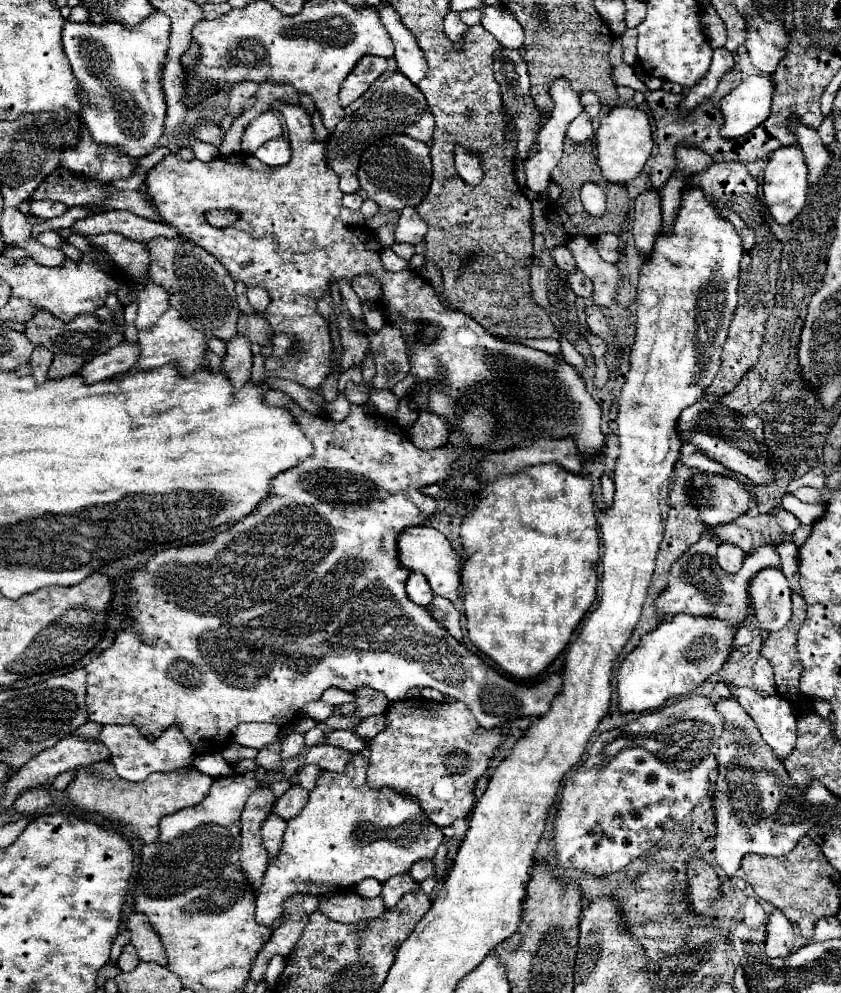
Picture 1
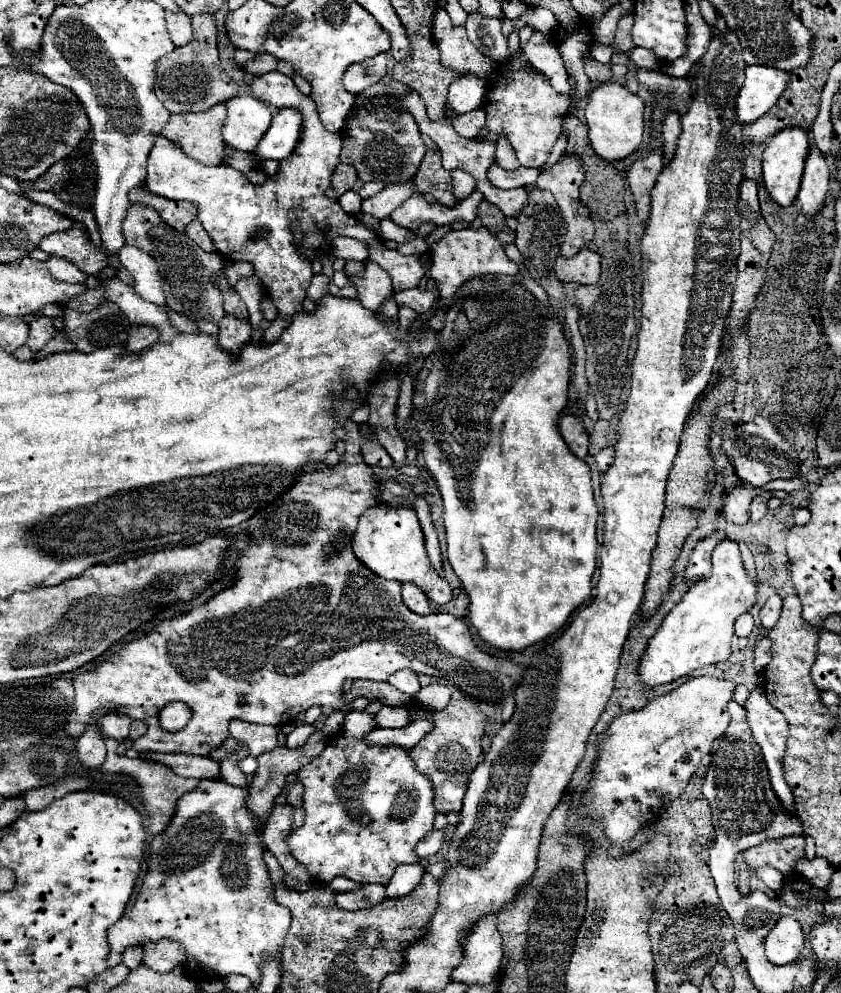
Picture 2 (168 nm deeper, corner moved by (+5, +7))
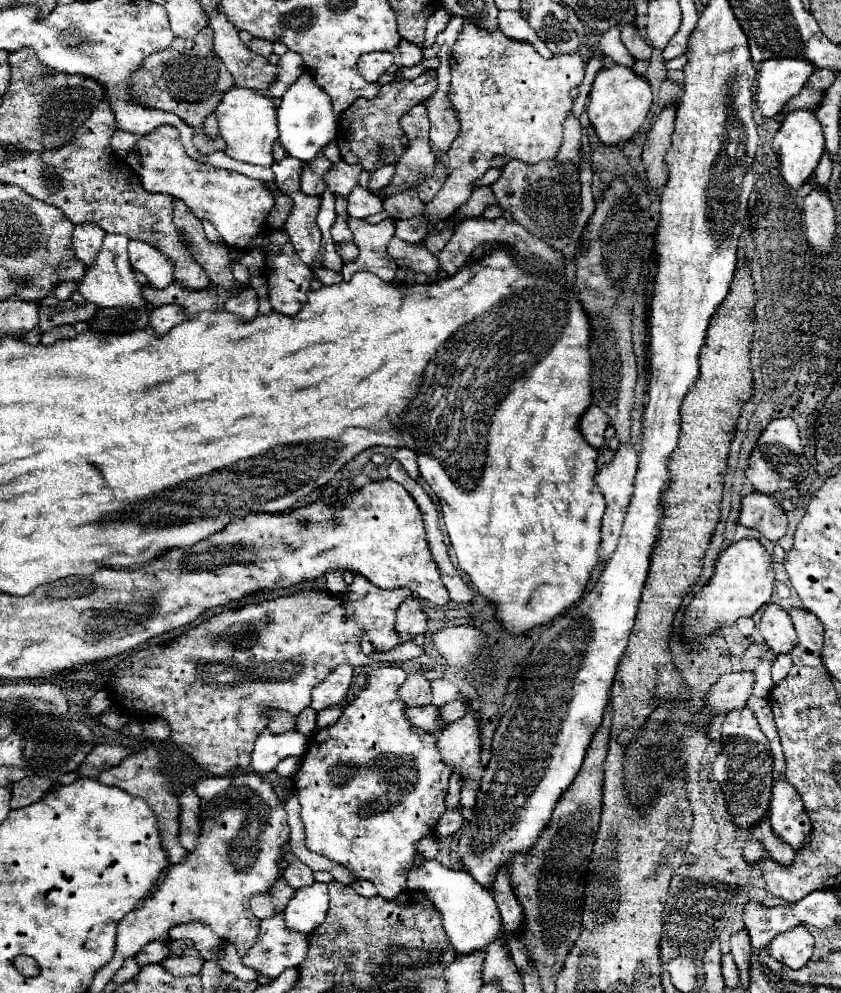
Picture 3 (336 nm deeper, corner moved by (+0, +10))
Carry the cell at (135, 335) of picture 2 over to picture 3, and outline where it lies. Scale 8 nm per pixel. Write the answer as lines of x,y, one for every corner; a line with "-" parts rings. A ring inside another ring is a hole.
158,306
158,308
150,310
150,324
148,326
154,330
156,336
164,336
184,320
186,320
186,316
180,306

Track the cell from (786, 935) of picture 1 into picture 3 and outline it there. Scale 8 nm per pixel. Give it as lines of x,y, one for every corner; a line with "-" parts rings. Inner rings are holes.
804,926
786,930
770,942
772,958
794,970
802,968
810,960
812,948
814,948
814,938

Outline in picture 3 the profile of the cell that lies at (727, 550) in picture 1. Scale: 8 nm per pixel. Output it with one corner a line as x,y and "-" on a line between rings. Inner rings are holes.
738,540
730,544
716,560
714,576
700,588
700,592
686,606
682,620
682,648
686,656
698,654
702,642
714,636
722,626
734,626
740,616
752,616
760,606
770,602
774,590
772,558
758,540

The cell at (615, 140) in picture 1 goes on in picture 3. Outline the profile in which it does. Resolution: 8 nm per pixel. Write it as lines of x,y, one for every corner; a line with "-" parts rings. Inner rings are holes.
614,64
612,68
602,68
592,84
590,90
590,102
586,106
586,112
590,116
590,122
596,130
596,136
606,146
616,146
618,142
630,140
642,122
646,120
646,114
652,104
652,90
650,84
632,72
632,68
624,68

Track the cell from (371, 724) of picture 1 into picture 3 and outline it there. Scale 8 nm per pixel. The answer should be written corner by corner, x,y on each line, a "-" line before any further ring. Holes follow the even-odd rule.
422,706
422,708
406,708
404,716
408,718
408,722
416,728
422,728
426,732
440,732
440,724
438,724
438,708
436,706

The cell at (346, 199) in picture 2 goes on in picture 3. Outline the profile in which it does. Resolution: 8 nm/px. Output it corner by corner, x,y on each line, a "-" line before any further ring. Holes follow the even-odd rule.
356,186
348,196
348,214
354,218
366,218
370,214
382,212
382,198
372,194
368,188

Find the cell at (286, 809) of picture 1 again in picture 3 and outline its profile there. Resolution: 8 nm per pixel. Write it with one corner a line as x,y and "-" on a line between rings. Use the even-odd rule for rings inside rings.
284,844
284,860
288,862
288,866
286,866
286,870
284,870
284,878
286,878
286,882
294,888
294,890
298,890
298,888
302,888
302,886
310,886
310,884
314,884
314,872
308,868
308,866
304,866
304,862
300,862
292,852
290,852
290,846
288,844

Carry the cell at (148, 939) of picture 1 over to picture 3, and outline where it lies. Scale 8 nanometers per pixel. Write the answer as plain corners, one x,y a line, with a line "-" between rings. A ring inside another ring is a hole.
170,940
168,942
170,956
162,962
162,966
172,976
186,976
186,974
200,974
204,958
194,948
192,940

